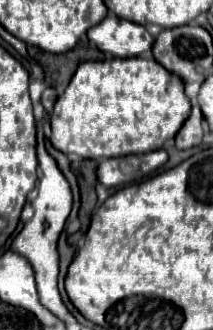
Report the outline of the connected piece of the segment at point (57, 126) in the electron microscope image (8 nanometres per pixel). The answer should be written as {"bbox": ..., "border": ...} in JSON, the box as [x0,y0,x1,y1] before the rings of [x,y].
{"bbox":[50,57,190,159],"border":[[[152,57],[86,61],[78,65],[68,89],[54,105],[50,141],[62,153],[76,153],[86,159],[148,153],[176,137],[188,111],[190,97],[184,91],[184,81],[164,71]]]}

